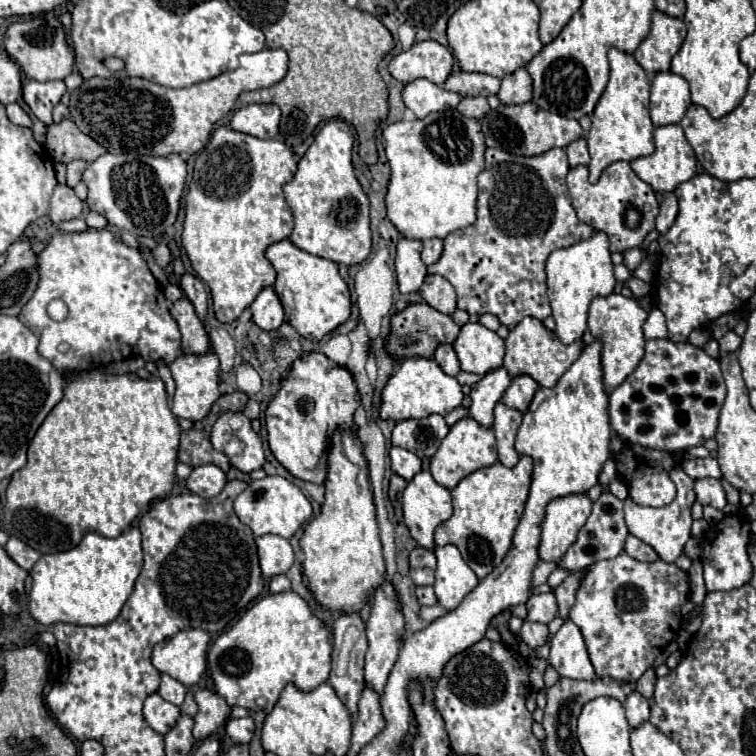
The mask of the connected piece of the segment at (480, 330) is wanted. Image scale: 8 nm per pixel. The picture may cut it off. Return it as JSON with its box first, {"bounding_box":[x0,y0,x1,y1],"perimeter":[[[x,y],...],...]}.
{"bounding_box":[454,323,504,375],"perimeter":[[[466,323],[454,341],[462,371],[486,375],[502,365],[504,341],[480,323]]]}

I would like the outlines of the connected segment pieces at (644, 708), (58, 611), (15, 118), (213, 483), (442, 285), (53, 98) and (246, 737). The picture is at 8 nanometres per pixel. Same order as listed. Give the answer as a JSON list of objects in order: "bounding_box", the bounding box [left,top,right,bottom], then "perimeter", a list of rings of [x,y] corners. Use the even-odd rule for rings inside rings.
[{"bounding_box":[624,691,650,729],"perimeter":[[[634,691],[634,693],[630,693],[626,697],[624,709],[626,709],[626,719],[628,719],[628,723],[630,723],[632,729],[640,727],[650,717],[650,705],[648,705],[648,701],[638,691]]]},{"bounding_box":[28,527,142,625],"perimeter":[[[136,527],[124,531],[116,539],[106,539],[98,533],[88,533],[84,539],[70,551],[42,555],[32,567],[32,591],[28,599],[30,615],[42,625],[54,623],[74,623],[74,625],[106,625],[114,621],[134,591],[134,583],[142,571],[142,547],[140,547],[140,531]]]},{"bounding_box":[6,103,32,127],"perimeter":[[[8,103],[6,105],[6,115],[14,125],[22,125],[22,127],[32,127],[30,117],[26,115],[26,111],[18,105],[18,103]]]},{"bounding_box":[186,465,226,499],"perimeter":[[[200,465],[192,469],[190,477],[186,479],[186,485],[192,493],[204,499],[216,497],[226,485],[226,473],[216,465]]]},{"bounding_box":[418,275,456,315],"perimeter":[[[428,275],[424,285],[418,291],[422,299],[436,311],[452,315],[456,311],[456,293],[454,287],[440,275]]]},{"bounding_box":[22,81,66,125],"perimeter":[[[26,81],[24,91],[22,91],[22,99],[24,103],[30,107],[30,111],[46,125],[52,123],[52,109],[60,103],[60,97],[66,91],[66,83],[64,81]]]},{"bounding_box":[226,717,254,743],"perimeter":[[[252,717],[230,719],[226,723],[226,735],[234,743],[248,743],[252,739],[252,735],[254,735],[254,721],[252,721]]]}]

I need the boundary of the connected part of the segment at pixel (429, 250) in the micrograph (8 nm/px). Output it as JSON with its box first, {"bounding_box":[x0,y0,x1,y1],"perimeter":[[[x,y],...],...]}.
{"bounding_box":[422,239,442,265],"perimeter":[[[434,239],[434,241],[426,241],[422,247],[422,263],[424,265],[432,265],[440,259],[442,255],[442,239]]]}

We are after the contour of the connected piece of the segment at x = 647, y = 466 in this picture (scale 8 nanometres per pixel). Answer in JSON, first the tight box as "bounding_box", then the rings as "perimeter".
{"bounding_box":[614,439,678,507],"perimeter":[[[622,439],[622,449],[614,453],[616,461],[616,471],[622,483],[628,487],[630,499],[636,505],[650,505],[650,507],[664,507],[674,499],[676,487],[674,481],[670,479],[670,471],[678,467],[678,457],[676,453],[670,451],[658,451],[658,449],[646,449],[638,447],[634,443],[628,443]]]}

